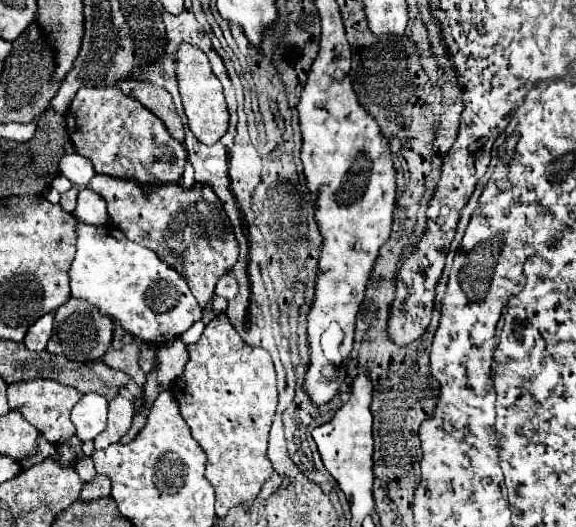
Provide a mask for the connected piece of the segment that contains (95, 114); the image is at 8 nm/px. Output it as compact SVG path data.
M83 86L67 108L67 132L77 154L91 160L97 174L129 178L145 186L181 182L187 150L141 102L125 96L117 86Z

